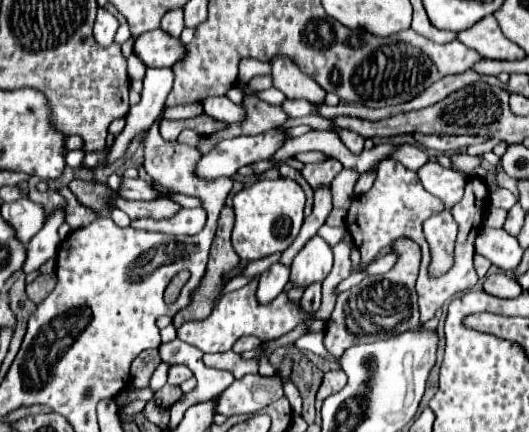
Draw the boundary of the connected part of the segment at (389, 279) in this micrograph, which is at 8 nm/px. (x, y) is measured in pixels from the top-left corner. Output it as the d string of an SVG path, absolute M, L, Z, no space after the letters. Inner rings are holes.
M397 238L395 252L399 254L399 262L387 274L367 276L359 286L339 294L335 310L325 328L325 348L333 358L341 358L343 352L359 344L359 340L375 342L419 328L415 280L421 264L421 248L411 238ZM379 316L391 316L391 318L379 318ZM355 324L357 324L357 336L355 336Z

